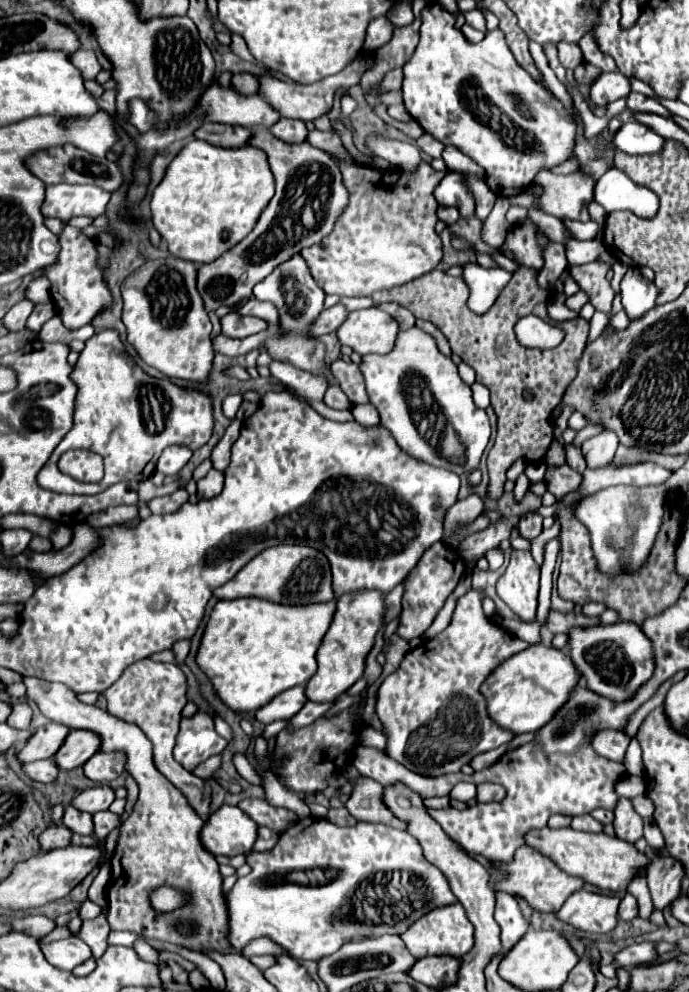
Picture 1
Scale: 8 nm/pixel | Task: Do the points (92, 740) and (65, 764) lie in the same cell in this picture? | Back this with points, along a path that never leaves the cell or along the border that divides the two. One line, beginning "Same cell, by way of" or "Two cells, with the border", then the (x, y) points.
Same cell, by way of (75, 752)

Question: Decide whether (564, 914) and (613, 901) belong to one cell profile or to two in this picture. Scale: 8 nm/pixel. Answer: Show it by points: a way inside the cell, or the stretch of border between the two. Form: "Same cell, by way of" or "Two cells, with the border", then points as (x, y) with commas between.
Same cell, by way of (573, 905), (585, 910)

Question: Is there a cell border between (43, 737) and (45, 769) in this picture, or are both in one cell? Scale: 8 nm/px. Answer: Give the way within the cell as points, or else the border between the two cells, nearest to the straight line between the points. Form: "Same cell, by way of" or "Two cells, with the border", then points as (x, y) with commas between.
Two cells, with the border (23, 765), (38, 760), (45, 760), (46, 758), (53, 758)

